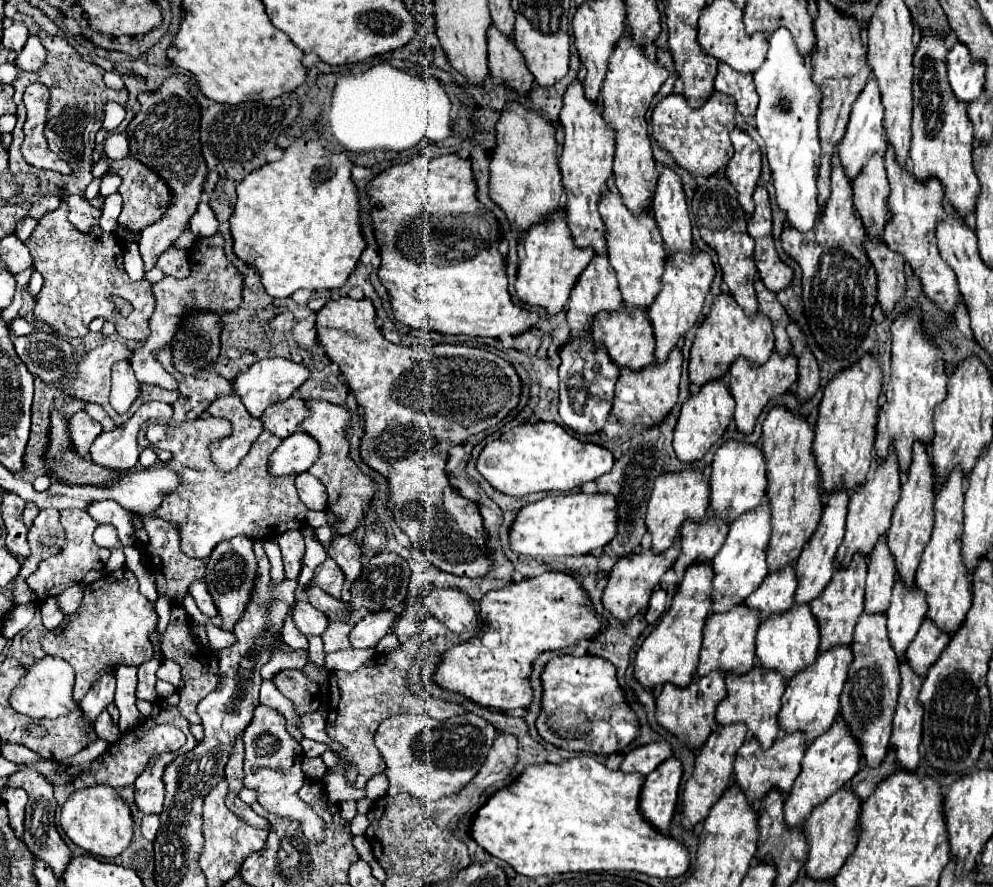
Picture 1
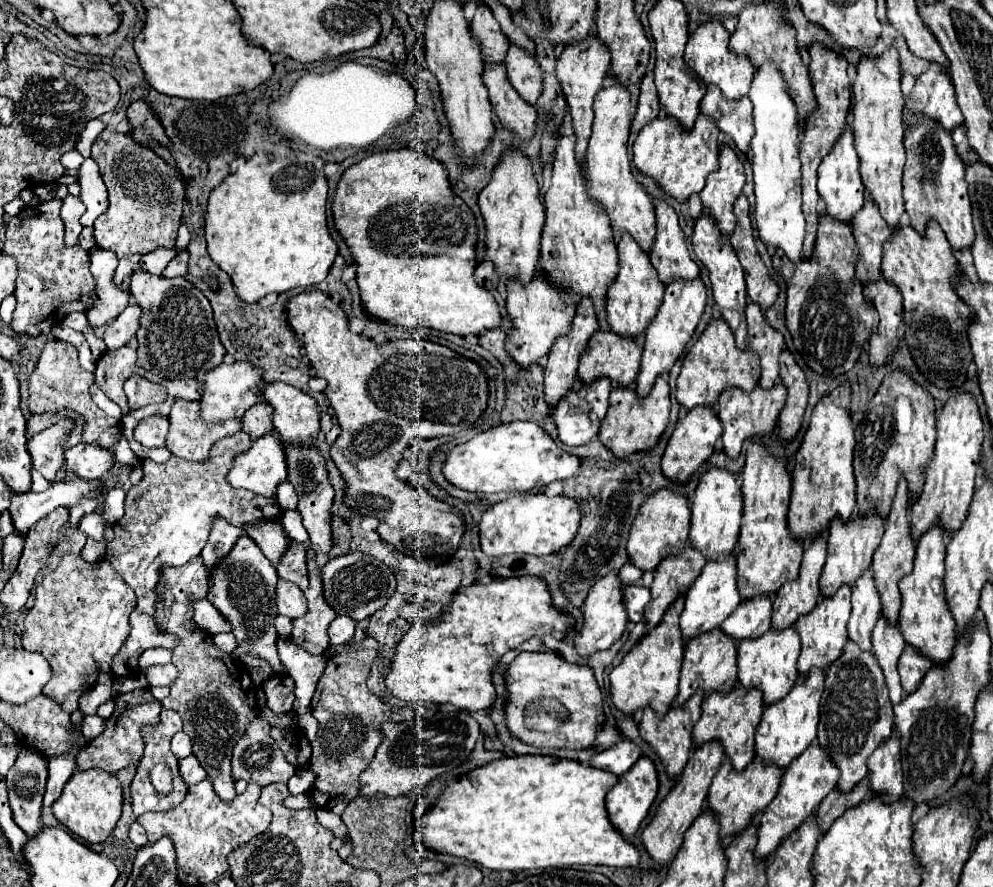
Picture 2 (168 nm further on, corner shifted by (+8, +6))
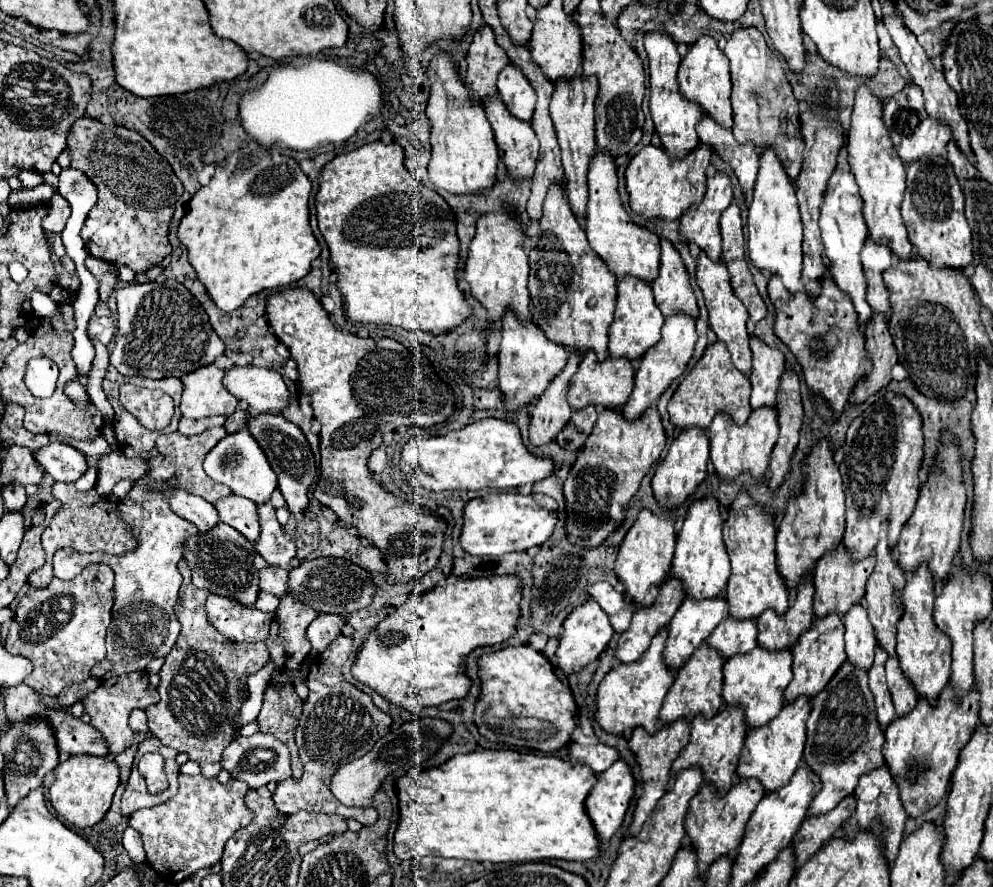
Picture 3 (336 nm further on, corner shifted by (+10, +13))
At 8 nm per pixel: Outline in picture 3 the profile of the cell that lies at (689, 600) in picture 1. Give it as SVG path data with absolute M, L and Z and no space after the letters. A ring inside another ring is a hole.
M661 628L653 640L651 646L647 648L647 652L641 656L641 660L633 662L633 664L619 664L615 666L599 684L597 690L597 722L613 734L625 734L629 730L633 730L635 726L643 726L649 734L653 730L657 730L659 724L659 710L663 706L663 698L669 692L673 680L675 680L675 672L669 670L671 666L665 664L663 658L663 650L665 650L665 642L667 642L667 628Z

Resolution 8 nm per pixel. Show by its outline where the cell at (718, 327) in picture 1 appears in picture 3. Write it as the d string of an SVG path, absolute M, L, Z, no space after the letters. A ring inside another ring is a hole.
M717 340L717 342L713 342L711 346L705 348L705 352L699 358L699 362L679 382L675 394L669 400L667 410L669 410L671 422L679 430L691 428L691 426L709 428L713 416L717 412L721 412L721 410L729 412L733 416L733 420L743 424L749 418L749 412L751 412L749 396L751 396L751 382L749 382L749 378L733 366L731 356L729 356L727 348L725 348L725 344L721 340Z

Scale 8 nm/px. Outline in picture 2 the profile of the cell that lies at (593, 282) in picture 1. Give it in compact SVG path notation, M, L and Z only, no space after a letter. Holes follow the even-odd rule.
M585 297L579 307L577 307L577 313L575 313L575 319L573 319L573 325L571 325L571 331L567 337L563 339L557 339L549 357L547 357L547 363L545 363L545 383L543 383L543 393L545 393L545 401L549 405L549 411L553 411L557 407L557 403L569 395L569 391L573 389L575 381L577 381L577 365L579 365L579 357L581 353L585 351L591 335L599 329L599 323L597 323L597 317L595 317L595 309L593 309L593 303L589 297Z

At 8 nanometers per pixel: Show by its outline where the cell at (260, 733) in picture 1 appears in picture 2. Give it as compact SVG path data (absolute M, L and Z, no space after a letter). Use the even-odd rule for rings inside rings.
M255 719L253 723L249 723L245 735L239 739L239 743L233 749L231 773L233 773L235 781L245 779L247 783L257 783L259 787L265 787L265 785L275 783L275 781L287 783L295 775L295 767L287 763L279 745L269 737L269 731L271 731L271 725L267 721Z

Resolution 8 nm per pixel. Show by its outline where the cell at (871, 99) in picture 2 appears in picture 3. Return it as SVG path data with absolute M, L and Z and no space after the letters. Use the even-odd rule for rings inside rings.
M859 84L855 90L855 106L851 114L849 128L849 166L857 180L859 194L863 198L863 216L869 228L869 234L875 236L877 242L887 244L901 258L909 258L913 254L913 246L907 238L907 228L903 224L899 206L905 192L905 166L893 146L889 136L889 128L883 122L883 100L867 86Z

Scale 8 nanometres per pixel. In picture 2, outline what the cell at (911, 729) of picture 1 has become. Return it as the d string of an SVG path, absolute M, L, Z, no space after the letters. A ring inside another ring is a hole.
M895 733L879 749L875 749L875 753L869 755L867 769L869 769L867 779L871 783L871 793L887 791L887 799L891 799L891 803L895 799L903 799L899 737Z

